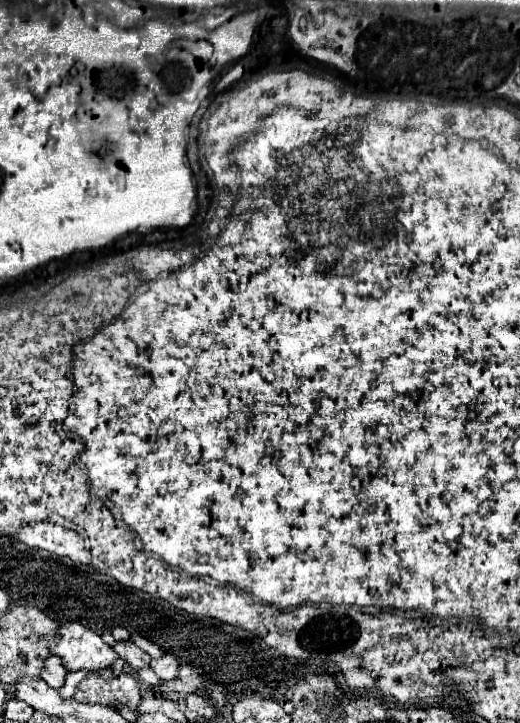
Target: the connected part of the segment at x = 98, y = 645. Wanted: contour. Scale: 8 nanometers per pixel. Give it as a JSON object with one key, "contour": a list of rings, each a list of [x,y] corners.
{"contour":[[[78,621],[60,625],[54,635],[48,635],[48,639],[50,653],[62,659],[66,671],[86,669],[90,673],[100,673],[118,659],[116,651],[108,647],[96,631]]]}

